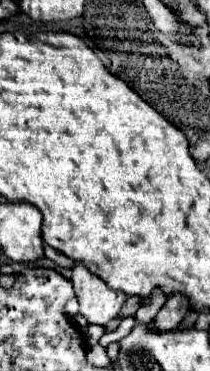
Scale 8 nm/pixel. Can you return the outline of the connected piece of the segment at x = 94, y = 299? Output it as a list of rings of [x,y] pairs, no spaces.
[[[74,260],[70,280],[80,302],[80,314],[86,316],[90,324],[102,326],[120,314],[122,304],[126,302],[126,294],[122,294],[122,290],[112,290],[106,282],[102,282],[102,278],[90,274],[82,262]]]

